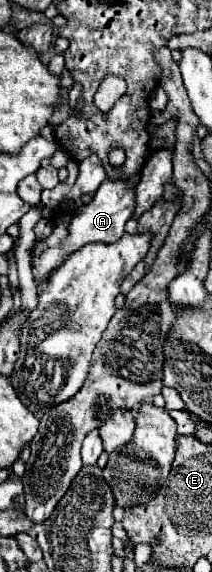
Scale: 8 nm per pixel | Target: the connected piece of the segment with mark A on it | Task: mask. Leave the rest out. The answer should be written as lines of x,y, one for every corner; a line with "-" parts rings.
115,178
115,180
105,180
101,184
101,188
95,192
93,200
87,206
81,206
75,210
71,224
69,224
69,238
61,248
49,248
45,250
41,256
33,256
31,264
33,264
33,274
35,280
39,280
41,276
53,272
55,268
61,266
61,262
67,260
69,254
73,254
73,250
81,248
83,244
91,244
91,242
115,242
123,236
125,232
125,222
135,214
135,186
131,186
129,178

